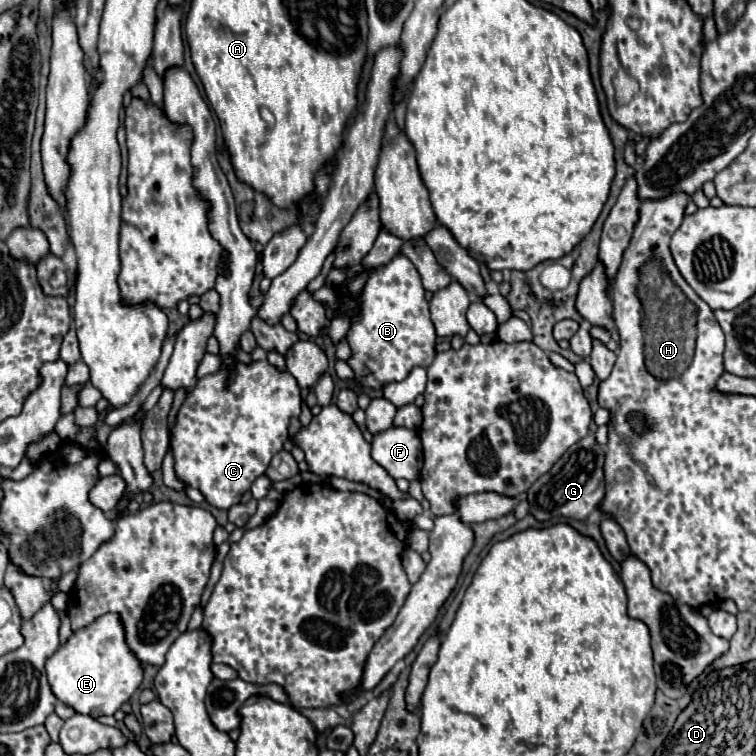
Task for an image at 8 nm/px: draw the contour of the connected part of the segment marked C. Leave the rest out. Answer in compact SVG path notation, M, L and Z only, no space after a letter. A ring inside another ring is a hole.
M266 359L234 363L232 369L228 365L220 365L216 373L198 379L176 413L176 421L170 431L170 449L174 455L174 471L178 479L198 489L212 507L230 509L232 505L240 503L240 497L250 489L254 479L266 473L270 459L284 449L284 443L290 437L290 419L300 417L300 405L302 397L296 379L288 371L280 371L270 365Z

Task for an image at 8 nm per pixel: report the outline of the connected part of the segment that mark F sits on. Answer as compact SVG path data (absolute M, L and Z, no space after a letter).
M390 427L372 437L372 459L394 479L418 479L422 467L422 443L416 431Z

